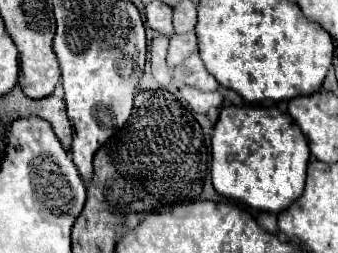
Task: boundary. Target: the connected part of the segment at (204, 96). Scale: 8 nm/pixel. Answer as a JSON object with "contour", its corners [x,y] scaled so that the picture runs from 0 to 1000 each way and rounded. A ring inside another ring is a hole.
{"contour":[[[541,344],[536,375],[541,375],[547,415],[571,447],[595,447],[595,455],[612,455],[612,439],[624,423],[654,423],[660,415],[660,375],[648,360],[636,360],[636,368],[601,368],[601,360],[577,352],[577,344]]]}

